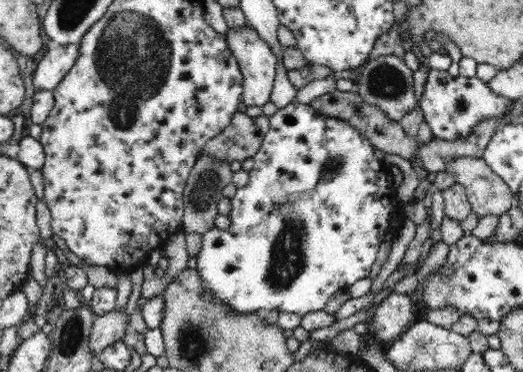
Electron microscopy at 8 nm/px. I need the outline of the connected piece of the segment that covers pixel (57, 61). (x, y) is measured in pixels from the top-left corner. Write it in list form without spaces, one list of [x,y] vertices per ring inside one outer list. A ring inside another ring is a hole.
[[[51,45],[49,51],[43,55],[43,59],[37,63],[37,71],[33,77],[33,89],[37,93],[49,91],[53,93],[59,83],[65,79],[65,75],[73,69],[79,55],[79,45]]]

